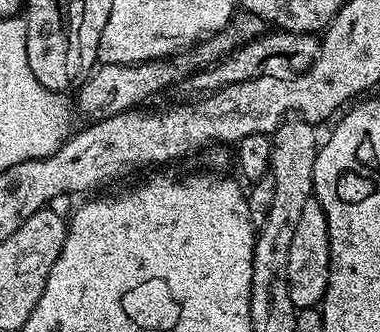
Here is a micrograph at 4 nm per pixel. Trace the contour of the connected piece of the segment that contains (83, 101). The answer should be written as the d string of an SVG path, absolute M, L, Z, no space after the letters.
M240 16L235 19L227 28L220 30L216 34L209 34L207 38L199 41L194 46L188 47L187 50L180 51L179 54L173 54L167 58L155 58L153 62L139 62L131 66L130 64L100 64L93 69L87 78L83 79L79 87L80 95L74 98L75 105L82 113L88 117L89 123L101 122L110 116L118 116L127 110L134 110L145 105L147 98L155 96L159 90L164 90L167 86L179 87L187 78L192 77L197 70L203 70L205 66L210 66L214 62L219 62L221 58L226 57L231 50L235 50L242 42L250 42L254 38L260 37L265 33L266 24L260 18L251 16Z

